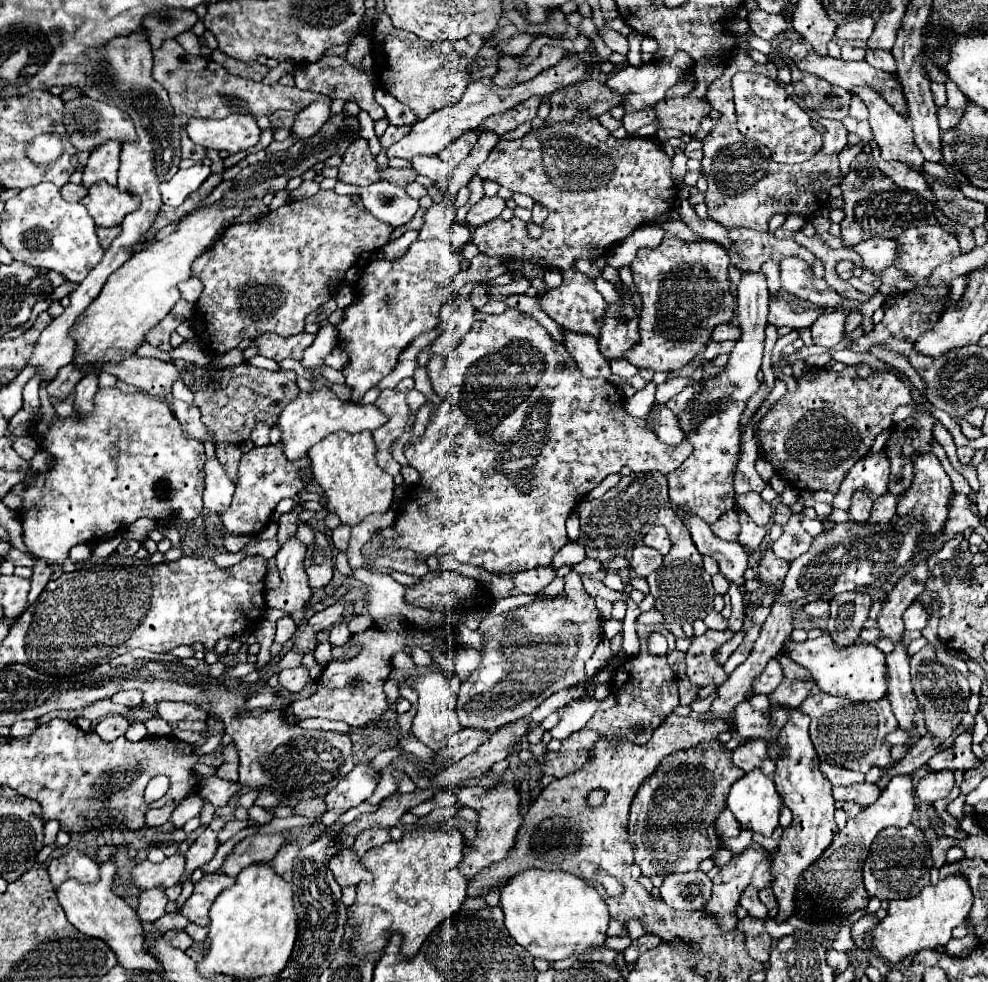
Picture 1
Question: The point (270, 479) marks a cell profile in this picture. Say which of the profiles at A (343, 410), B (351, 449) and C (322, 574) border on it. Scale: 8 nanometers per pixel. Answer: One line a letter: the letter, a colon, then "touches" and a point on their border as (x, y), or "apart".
A: touches (285, 454)
B: touches (311, 467)
C: apart

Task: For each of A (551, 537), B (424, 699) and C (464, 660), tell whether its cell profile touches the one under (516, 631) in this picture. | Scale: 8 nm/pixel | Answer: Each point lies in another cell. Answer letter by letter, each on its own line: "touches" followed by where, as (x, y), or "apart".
A: apart
B: touches (456, 712)
C: touches (475, 669)

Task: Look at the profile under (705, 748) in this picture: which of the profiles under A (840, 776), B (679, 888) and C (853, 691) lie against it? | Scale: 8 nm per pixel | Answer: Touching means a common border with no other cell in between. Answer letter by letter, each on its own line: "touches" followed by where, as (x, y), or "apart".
A: apart
B: touches (680, 872)
C: apart

